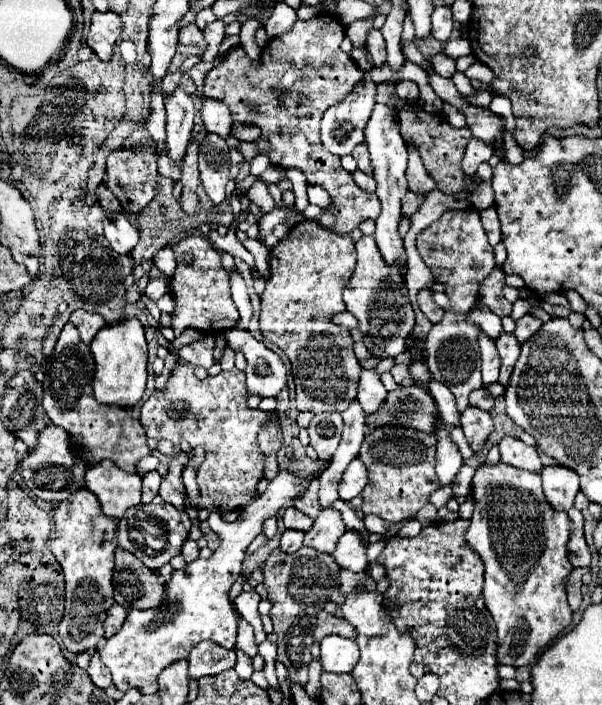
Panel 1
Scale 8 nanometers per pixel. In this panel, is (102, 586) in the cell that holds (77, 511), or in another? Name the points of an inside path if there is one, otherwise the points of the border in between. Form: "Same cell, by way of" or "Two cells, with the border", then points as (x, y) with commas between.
Same cell, by way of (87, 528)

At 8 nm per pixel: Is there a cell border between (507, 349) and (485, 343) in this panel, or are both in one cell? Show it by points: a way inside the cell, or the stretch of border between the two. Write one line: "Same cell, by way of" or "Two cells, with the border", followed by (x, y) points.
Two cells, with the border (495, 342), (498, 355), (500, 356), (500, 370), (498, 382)

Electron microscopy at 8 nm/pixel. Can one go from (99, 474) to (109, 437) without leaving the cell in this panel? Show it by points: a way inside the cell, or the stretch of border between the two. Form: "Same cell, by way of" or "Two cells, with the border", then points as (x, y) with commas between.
Two cells, with the border (89, 468), (100, 464), (103, 460), (110, 460), (128, 473), (138, 473)

